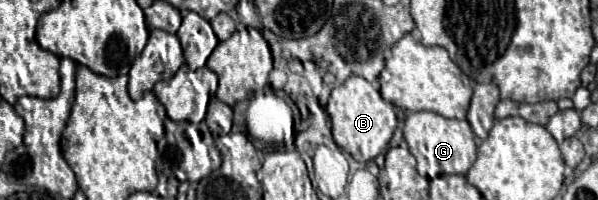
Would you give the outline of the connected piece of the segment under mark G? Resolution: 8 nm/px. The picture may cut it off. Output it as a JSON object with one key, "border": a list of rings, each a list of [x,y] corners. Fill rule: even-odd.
{"border":[[[413,112],[405,120],[403,134],[411,154],[417,158],[417,170],[427,182],[443,174],[467,174],[469,166],[477,158],[475,134],[469,130],[467,120],[449,120],[435,112]]]}

